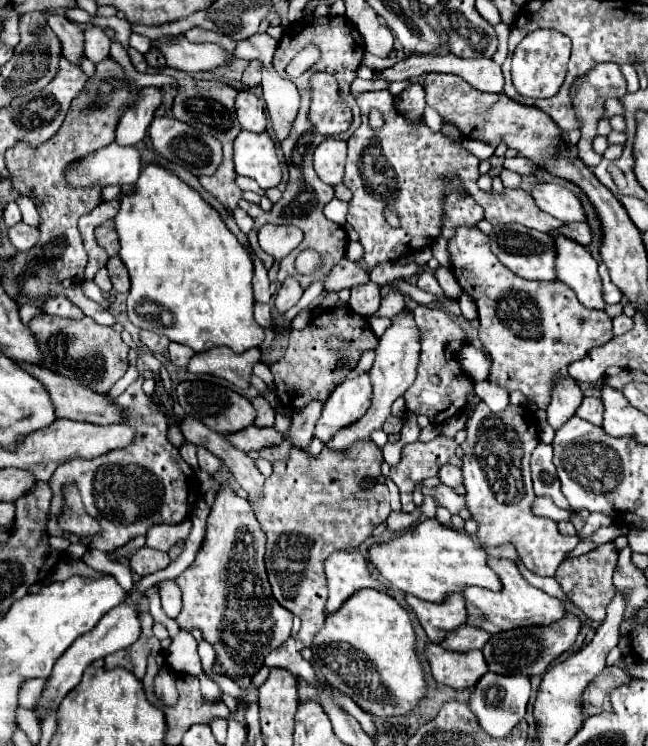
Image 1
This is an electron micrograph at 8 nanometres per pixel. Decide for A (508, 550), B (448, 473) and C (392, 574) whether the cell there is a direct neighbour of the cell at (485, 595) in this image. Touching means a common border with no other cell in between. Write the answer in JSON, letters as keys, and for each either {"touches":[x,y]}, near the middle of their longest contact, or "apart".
{"A":{"touches":[502,556]},"B":"apart","C":{"touches":[483,586]}}

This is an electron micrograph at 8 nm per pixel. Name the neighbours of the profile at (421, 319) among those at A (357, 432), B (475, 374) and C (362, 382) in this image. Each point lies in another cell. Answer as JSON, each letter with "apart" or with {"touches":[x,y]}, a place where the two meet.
{"A":{"touches":[418,355]},"B":{"touches":[460,364]},"C":"apart"}

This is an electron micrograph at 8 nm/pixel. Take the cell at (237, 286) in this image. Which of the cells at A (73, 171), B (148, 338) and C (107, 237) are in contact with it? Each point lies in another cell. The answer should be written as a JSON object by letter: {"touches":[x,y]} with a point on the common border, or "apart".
{"A":{"touches":[139,174]},"B":{"touches":[157,334]},"C":{"touches":[117,236]}}

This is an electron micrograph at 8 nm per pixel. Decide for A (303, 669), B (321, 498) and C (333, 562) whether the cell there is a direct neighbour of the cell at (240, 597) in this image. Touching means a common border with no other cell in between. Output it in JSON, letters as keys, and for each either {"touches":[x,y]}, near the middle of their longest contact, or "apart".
{"A":{"touches":[276,648]},"B":{"touches":[265,564]},"C":"apart"}

